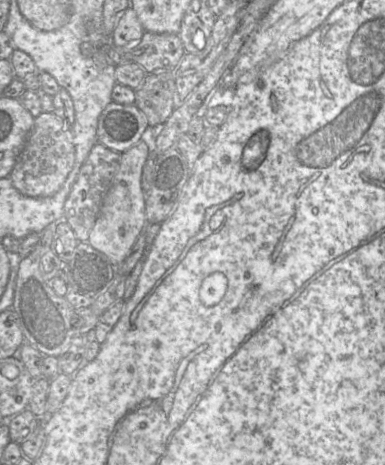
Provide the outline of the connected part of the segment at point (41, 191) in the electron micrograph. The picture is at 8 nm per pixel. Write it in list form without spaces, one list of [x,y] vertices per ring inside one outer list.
[[[41,112],[8,176],[13,186],[23,195],[33,198],[55,194],[65,182],[75,162],[75,146],[71,128],[53,112]]]

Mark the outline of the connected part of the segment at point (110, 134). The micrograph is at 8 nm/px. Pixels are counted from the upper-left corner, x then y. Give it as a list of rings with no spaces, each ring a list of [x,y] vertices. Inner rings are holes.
[[[112,101],[99,116],[97,139],[107,148],[123,154],[141,140],[148,126],[145,115],[135,104],[122,105]]]

